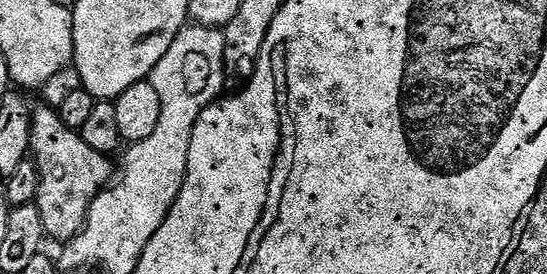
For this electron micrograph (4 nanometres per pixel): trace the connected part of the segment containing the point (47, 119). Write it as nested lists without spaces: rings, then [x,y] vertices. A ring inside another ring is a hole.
[[[42,107],[33,111],[31,131],[31,156],[41,174],[41,190],[35,203],[43,215],[48,237],[52,241],[70,242],[83,229],[91,203],[112,183],[113,160],[111,156],[93,150],[76,129],[65,124],[54,107]]]

